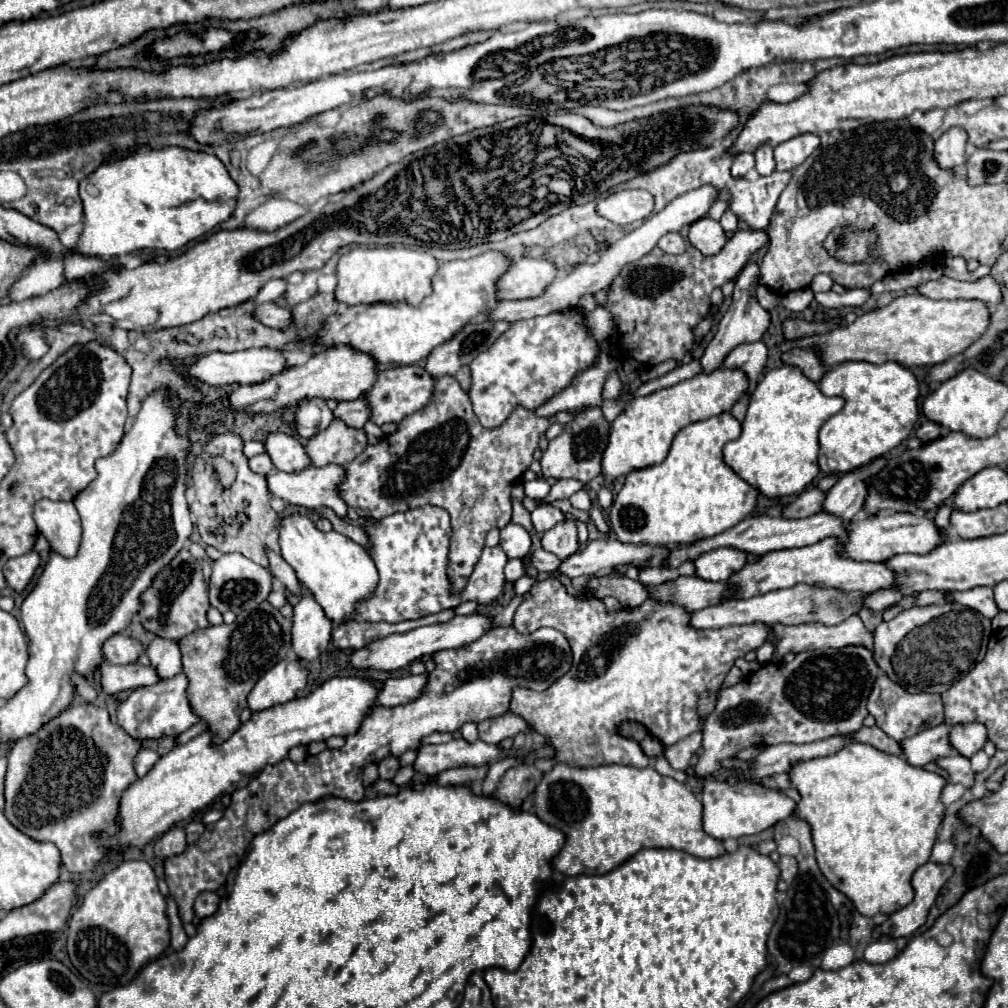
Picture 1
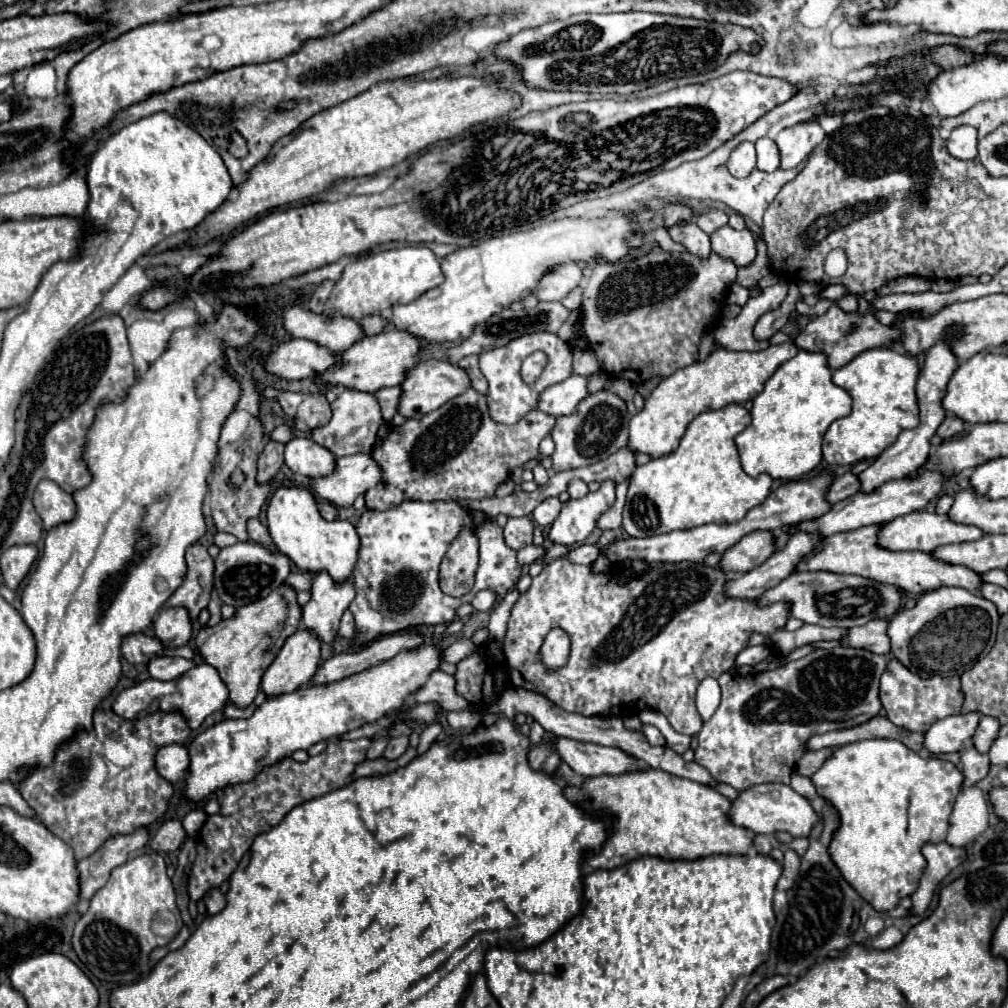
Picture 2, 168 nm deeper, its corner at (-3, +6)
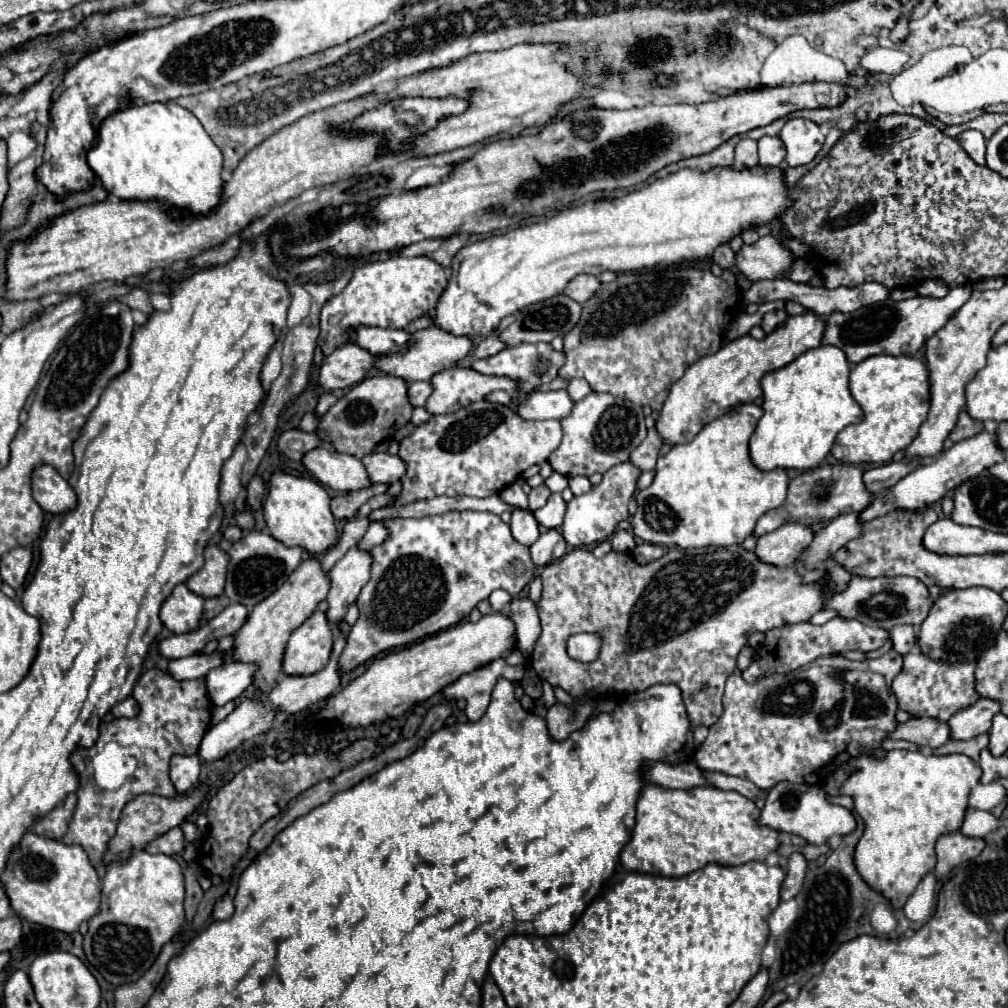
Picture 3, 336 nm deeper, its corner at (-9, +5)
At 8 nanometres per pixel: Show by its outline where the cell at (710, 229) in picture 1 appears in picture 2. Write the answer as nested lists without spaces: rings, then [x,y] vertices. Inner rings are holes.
[[[721,226],[709,238],[711,250],[723,258],[731,258],[737,266],[747,266],[755,258],[755,240],[747,228],[733,230],[731,226]]]

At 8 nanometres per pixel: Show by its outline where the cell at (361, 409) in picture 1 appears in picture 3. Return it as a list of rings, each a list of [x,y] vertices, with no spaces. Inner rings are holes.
[[[415,381],[409,385],[409,399],[415,407],[423,407],[433,393],[433,385],[429,381]]]

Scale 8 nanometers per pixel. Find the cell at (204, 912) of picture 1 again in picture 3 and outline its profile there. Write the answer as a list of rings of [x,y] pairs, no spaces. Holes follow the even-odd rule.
[[[225,895],[225,897],[221,897],[217,903],[215,903],[215,907],[213,907],[213,919],[215,921],[223,921],[223,919],[229,919],[231,915],[233,915],[233,901],[231,901],[231,897],[229,895]]]

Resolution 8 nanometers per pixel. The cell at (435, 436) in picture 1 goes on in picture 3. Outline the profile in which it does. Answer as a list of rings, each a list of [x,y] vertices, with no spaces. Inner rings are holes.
[[[489,401],[471,403],[461,411],[449,415],[435,415],[425,425],[417,427],[417,431],[401,441],[399,457],[407,463],[407,473],[401,479],[403,491],[395,505],[413,503],[419,499],[433,499],[439,495],[473,495],[473,497],[489,497],[499,493],[509,483],[513,483],[521,471],[531,465],[541,465],[561,443],[561,425],[559,421],[525,421],[515,415],[505,405],[495,405]]]

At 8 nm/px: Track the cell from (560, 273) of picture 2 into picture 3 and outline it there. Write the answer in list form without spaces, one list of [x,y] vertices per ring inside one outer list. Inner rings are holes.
[[[577,275],[565,289],[565,295],[569,295],[571,299],[577,299],[579,303],[585,303],[589,297],[593,297],[593,293],[601,287],[599,279],[595,275]]]

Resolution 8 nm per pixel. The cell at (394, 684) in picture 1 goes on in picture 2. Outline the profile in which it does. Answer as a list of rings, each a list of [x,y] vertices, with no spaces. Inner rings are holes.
[[[435,670],[429,680],[413,694],[415,702],[437,702],[447,712],[461,712],[467,710],[467,700],[459,698],[455,692],[453,676]]]

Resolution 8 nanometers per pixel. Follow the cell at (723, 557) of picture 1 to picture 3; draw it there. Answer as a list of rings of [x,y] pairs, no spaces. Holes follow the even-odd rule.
[[[787,523],[779,527],[777,531],[759,537],[755,553],[761,561],[777,565],[777,567],[795,565],[801,553],[809,549],[813,535],[815,531],[809,525]]]

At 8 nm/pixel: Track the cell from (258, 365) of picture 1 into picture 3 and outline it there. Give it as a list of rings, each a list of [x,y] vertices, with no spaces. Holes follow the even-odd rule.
[[[345,343],[337,351],[333,351],[333,355],[323,359],[317,385],[329,391],[347,389],[363,381],[367,373],[373,369],[373,363],[373,353],[355,343]]]

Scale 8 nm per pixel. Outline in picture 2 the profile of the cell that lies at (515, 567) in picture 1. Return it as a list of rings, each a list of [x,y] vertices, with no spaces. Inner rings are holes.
[[[529,544],[529,546],[525,546],[525,548],[521,548],[521,550],[517,552],[517,562],[519,562],[521,566],[529,566],[529,564],[533,564],[535,560],[539,560],[541,556],[543,556],[543,548]]]

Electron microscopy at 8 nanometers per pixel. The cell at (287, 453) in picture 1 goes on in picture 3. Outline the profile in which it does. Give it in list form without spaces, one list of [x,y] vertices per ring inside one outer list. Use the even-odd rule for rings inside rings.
[[[317,447],[303,457],[303,463],[323,485],[335,491],[359,491],[371,487],[363,461],[353,455]]]

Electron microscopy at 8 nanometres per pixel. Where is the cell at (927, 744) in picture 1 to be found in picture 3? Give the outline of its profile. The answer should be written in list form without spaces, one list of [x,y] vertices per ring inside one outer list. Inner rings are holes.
[[[979,699],[967,709],[957,711],[949,719],[951,727],[951,739],[973,739],[977,735],[983,735],[991,729],[991,719],[995,713],[1001,711],[999,701],[995,699]]]

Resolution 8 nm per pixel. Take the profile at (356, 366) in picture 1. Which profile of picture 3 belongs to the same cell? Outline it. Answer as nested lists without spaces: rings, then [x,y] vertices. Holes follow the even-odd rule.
[[[429,327],[423,331],[413,333],[409,347],[405,347],[405,351],[399,351],[397,355],[383,355],[377,357],[377,367],[383,369],[389,375],[397,375],[405,381],[429,381],[435,373],[445,371],[449,367],[453,367],[457,361],[461,361],[463,357],[467,357],[467,353],[473,349],[473,341],[471,337],[465,335],[453,335],[443,331],[441,327]]]

